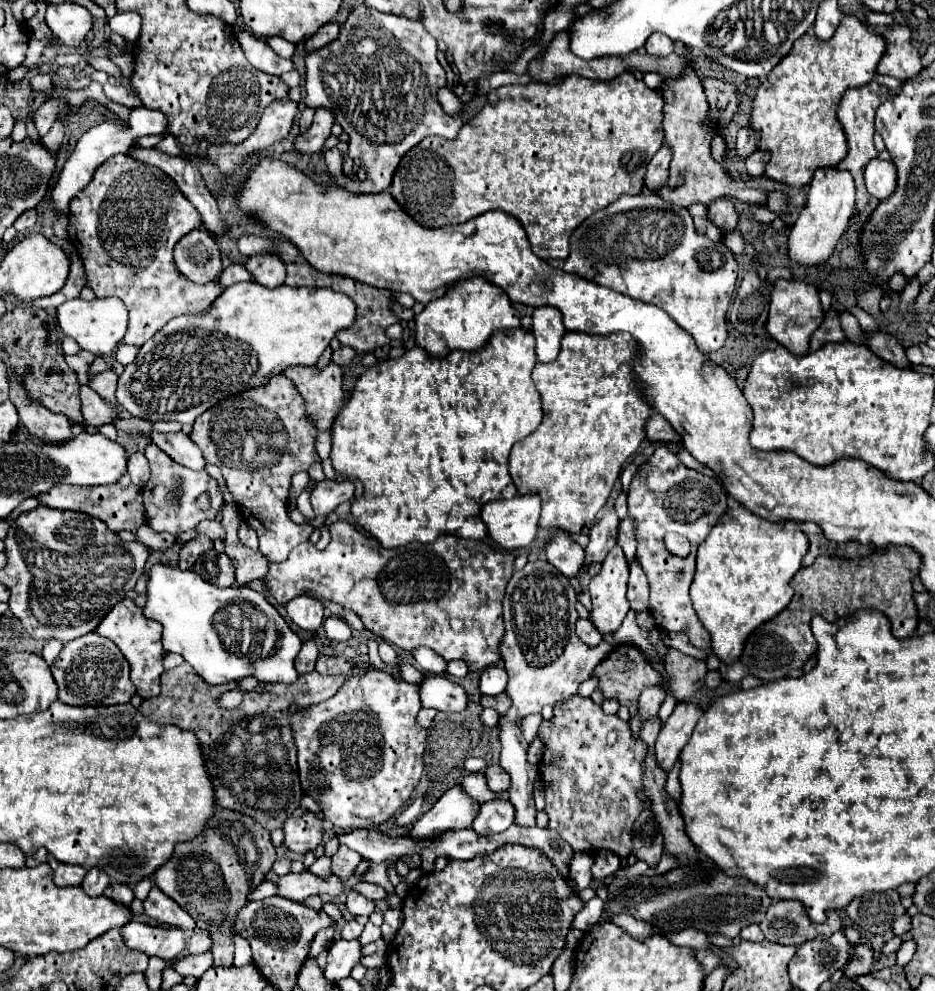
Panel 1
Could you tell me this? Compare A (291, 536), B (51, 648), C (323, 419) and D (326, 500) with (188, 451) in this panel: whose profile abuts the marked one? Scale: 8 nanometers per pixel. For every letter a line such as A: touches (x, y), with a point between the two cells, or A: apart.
A: touches (198, 447)
B: apart
C: apart
D: apart

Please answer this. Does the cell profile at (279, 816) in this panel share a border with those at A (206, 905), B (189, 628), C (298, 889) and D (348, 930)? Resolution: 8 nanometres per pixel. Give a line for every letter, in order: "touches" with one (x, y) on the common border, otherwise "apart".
A: touches (246, 815)
B: touches (203, 679)
C: apart
D: apart

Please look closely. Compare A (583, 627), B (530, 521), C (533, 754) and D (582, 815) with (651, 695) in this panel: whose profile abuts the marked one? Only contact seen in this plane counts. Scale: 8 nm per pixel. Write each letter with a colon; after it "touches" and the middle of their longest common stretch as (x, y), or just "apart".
A: apart
B: apart
C: apart
D: touches (631, 732)

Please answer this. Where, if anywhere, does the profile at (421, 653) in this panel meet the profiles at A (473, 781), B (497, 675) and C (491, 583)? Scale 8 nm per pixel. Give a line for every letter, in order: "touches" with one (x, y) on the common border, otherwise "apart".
A: apart
B: apart
C: touches (430, 649)

